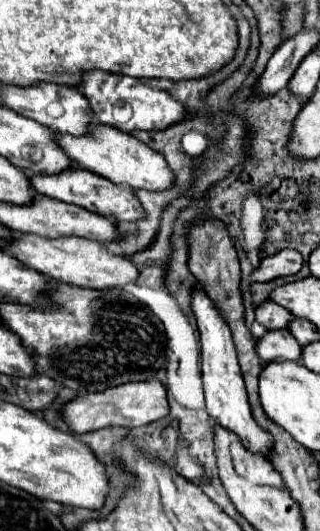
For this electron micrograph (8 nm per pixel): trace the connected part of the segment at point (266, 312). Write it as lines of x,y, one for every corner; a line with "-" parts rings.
270,300
256,306
254,316
256,316
256,322
262,324
266,330
270,330
270,328
286,328
288,320
294,318
286,308
280,308
280,304
274,304

